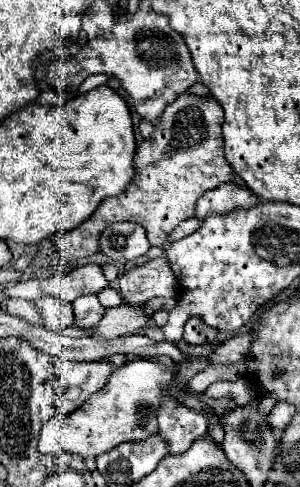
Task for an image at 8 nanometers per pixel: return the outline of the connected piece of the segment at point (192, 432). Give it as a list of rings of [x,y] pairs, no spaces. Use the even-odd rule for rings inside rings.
[[[164,394],[160,398],[160,408],[156,410],[158,418],[158,436],[168,444],[168,454],[186,452],[194,440],[208,436],[210,420],[220,420],[220,414],[214,408],[206,406],[194,410],[176,402],[172,396]]]

